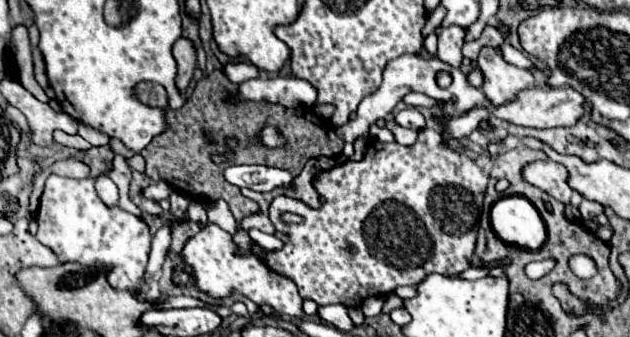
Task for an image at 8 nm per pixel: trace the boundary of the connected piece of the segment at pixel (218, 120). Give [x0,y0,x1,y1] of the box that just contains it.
[134,71,344,221]

